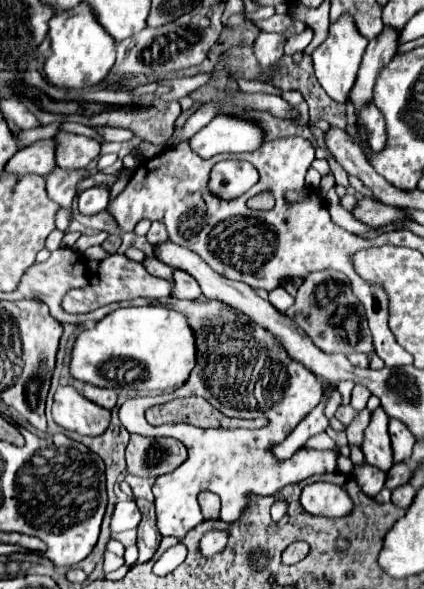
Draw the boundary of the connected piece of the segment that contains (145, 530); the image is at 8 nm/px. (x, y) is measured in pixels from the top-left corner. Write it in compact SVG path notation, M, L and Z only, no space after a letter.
M144 499L136 501L140 513L142 513L142 521L138 525L138 549L140 549L140 557L136 563L146 563L154 557L158 545L160 545L160 533L156 527L156 515L154 515L154 503L148 503Z

